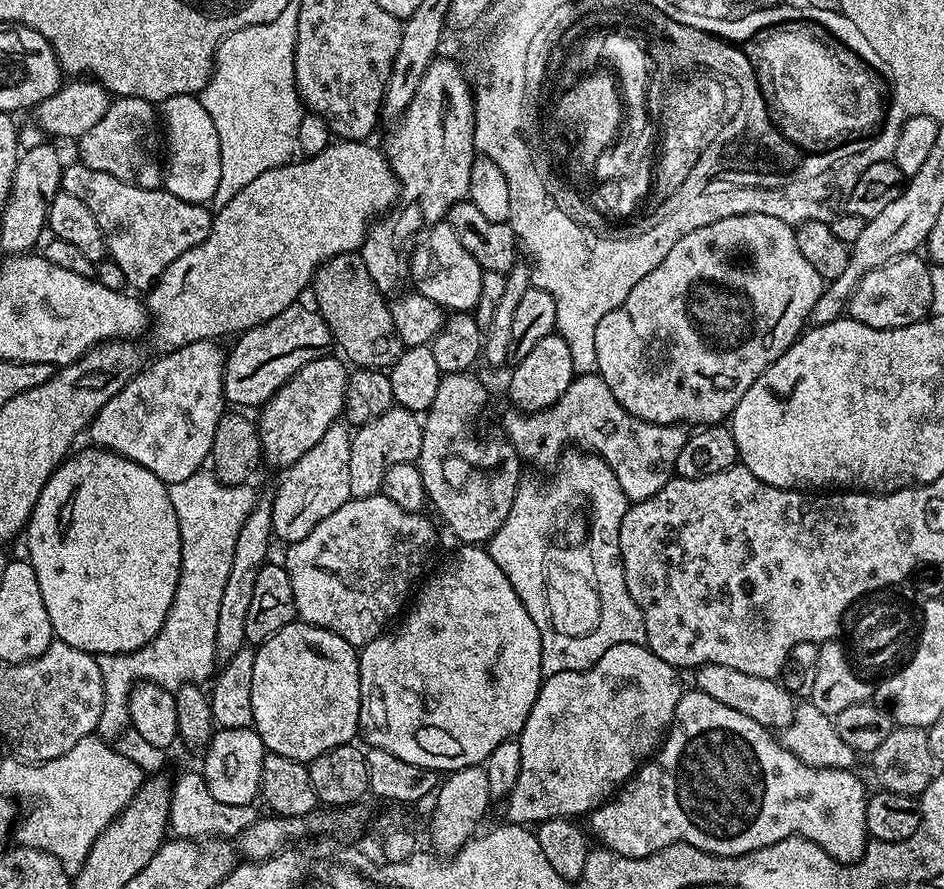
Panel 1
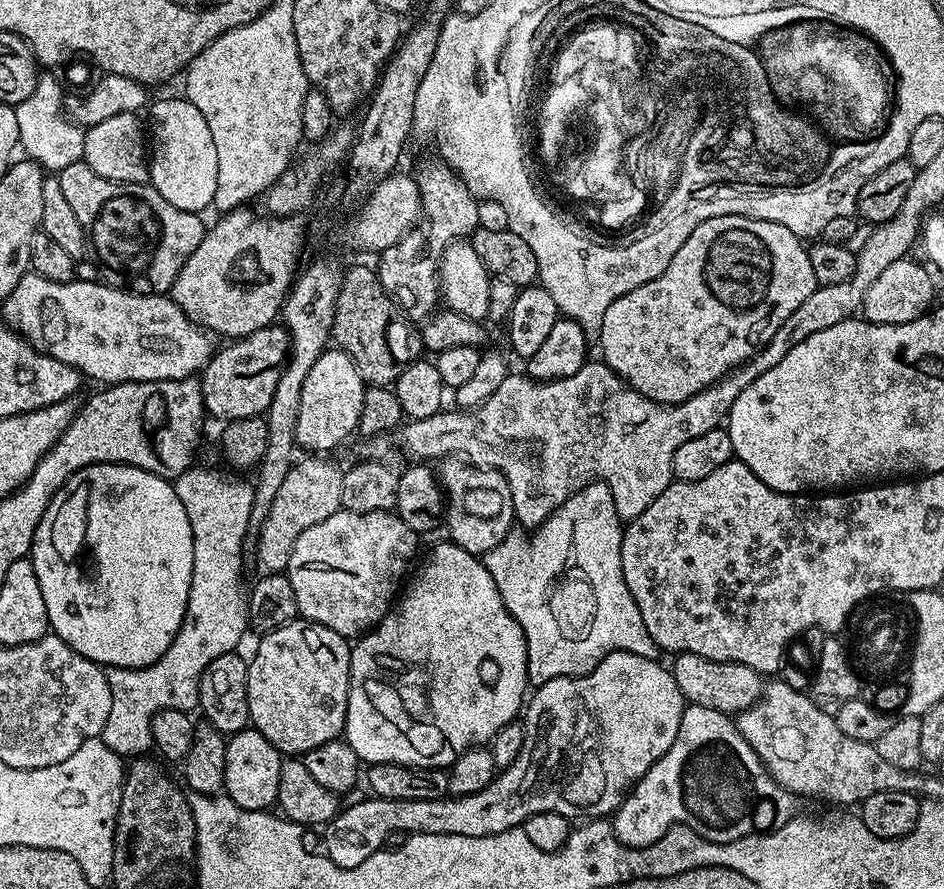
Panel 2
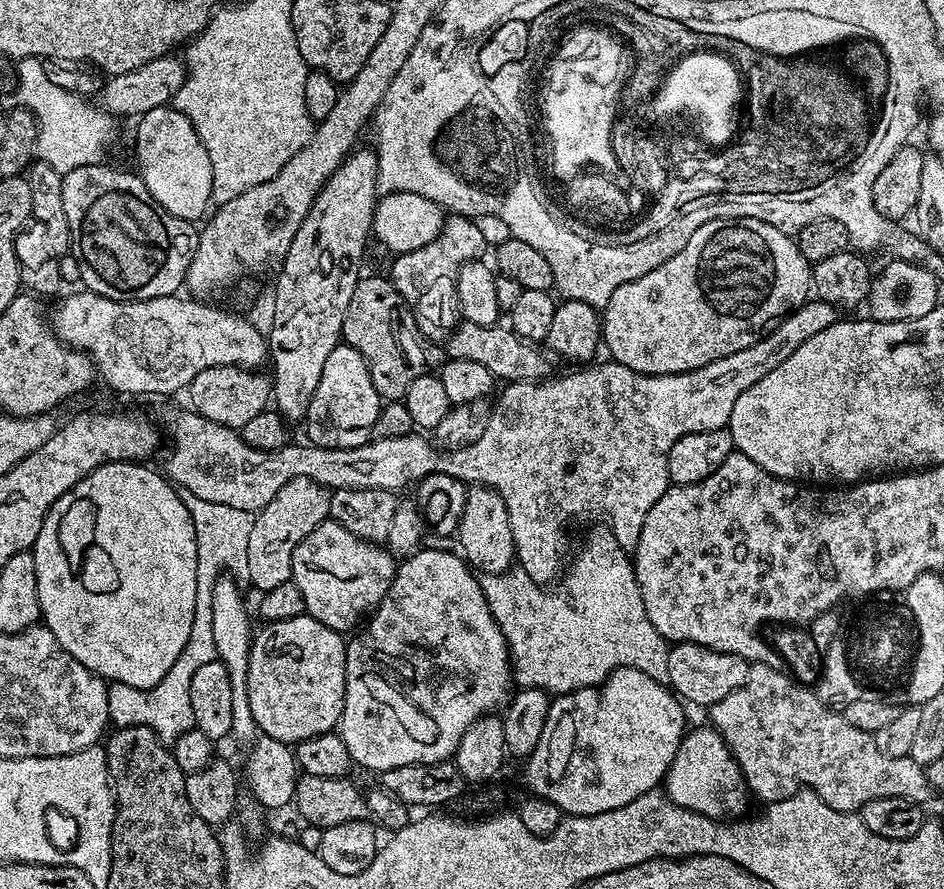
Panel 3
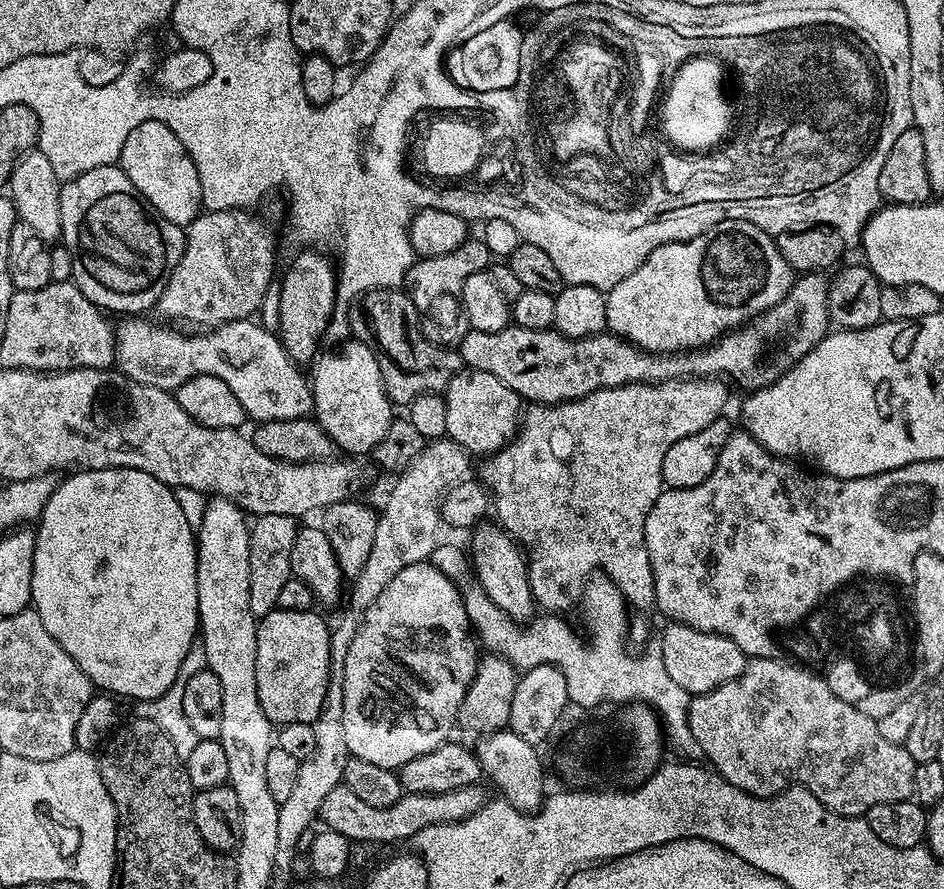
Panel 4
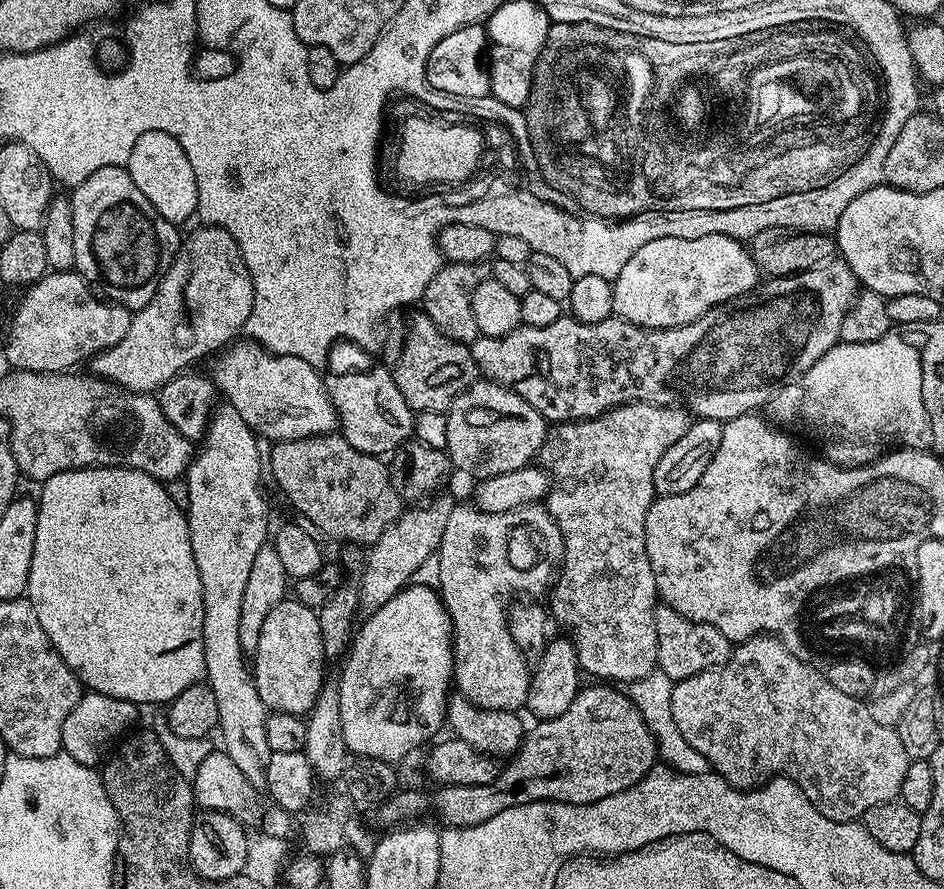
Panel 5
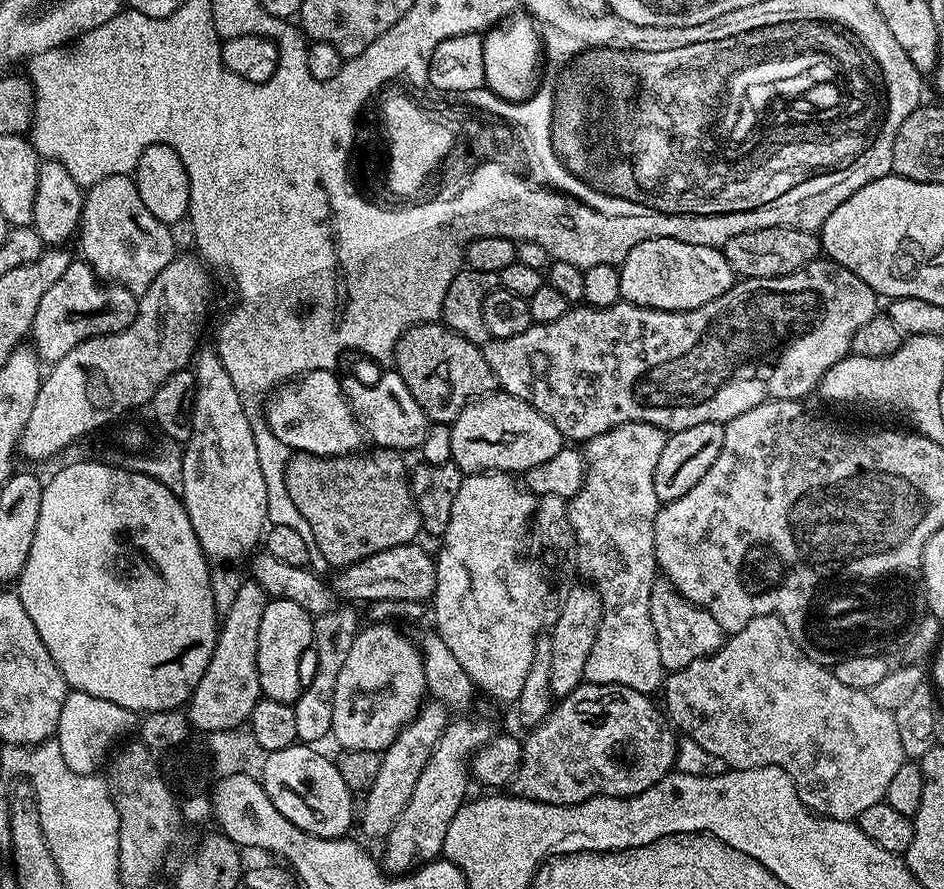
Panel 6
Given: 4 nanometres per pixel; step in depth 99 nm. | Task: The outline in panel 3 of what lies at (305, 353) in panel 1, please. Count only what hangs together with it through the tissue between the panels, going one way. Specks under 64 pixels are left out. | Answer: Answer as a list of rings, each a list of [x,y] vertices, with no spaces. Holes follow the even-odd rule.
[[[214,366],[210,370],[202,370],[202,374],[188,383],[186,395],[191,411],[202,418],[210,418],[210,422],[218,422],[227,428],[237,430],[244,428],[250,418],[258,418],[269,407],[272,394],[272,382],[263,371],[239,368],[238,366]]]

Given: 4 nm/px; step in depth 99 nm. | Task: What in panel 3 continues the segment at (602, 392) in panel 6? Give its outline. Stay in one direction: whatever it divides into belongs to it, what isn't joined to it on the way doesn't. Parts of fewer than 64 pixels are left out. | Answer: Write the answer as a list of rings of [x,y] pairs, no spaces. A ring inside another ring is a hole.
[[[469,320],[457,323],[456,327],[447,333],[447,359],[478,362],[478,366],[490,370],[490,374],[500,382],[545,379],[549,375],[549,357],[546,355],[545,349],[535,343],[523,340],[519,334],[512,331],[511,327],[500,327],[499,323],[477,326],[475,322]]]

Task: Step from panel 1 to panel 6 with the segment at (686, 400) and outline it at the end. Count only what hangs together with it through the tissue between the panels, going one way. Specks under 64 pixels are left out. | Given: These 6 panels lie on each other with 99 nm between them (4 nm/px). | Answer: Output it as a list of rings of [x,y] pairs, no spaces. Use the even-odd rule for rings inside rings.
[[[650,238],[646,242],[638,242],[630,254],[618,265],[620,269],[620,294],[627,303],[646,306],[654,310],[667,312],[685,312],[698,306],[706,306],[714,298],[726,294],[734,283],[732,267],[723,251],[710,246],[690,246],[690,242],[678,242],[678,238]]]

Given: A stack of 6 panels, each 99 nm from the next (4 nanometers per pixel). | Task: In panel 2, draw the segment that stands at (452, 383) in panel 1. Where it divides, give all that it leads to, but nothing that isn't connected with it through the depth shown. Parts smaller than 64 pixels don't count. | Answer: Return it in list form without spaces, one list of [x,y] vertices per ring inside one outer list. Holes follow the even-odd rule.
[[[445,458],[438,464],[438,479],[446,497],[446,528],[451,543],[462,546],[470,554],[483,557],[484,553],[494,550],[498,542],[506,538],[508,532],[513,531],[514,517],[512,514],[512,499],[510,498],[510,486],[506,478],[498,470],[493,468],[478,468],[459,458]]]

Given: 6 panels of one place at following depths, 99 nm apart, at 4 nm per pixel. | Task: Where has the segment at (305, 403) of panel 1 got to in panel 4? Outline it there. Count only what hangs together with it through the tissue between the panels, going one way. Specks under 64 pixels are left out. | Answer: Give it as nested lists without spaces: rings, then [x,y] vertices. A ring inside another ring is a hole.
[[[355,338],[349,339],[341,346],[337,352],[328,352],[319,357],[315,361],[316,369],[310,372],[310,383],[312,385],[312,406],[314,409],[314,419],[317,424],[322,426],[322,430],[329,438],[332,439],[333,445],[337,449],[340,448],[341,453],[351,454],[353,457],[363,457],[363,452],[371,453],[378,446],[378,442],[382,442],[382,438],[386,434],[386,430],[390,430],[394,419],[394,405],[388,399],[384,383],[382,382],[382,374],[378,366],[378,358],[376,351],[368,344],[364,344],[361,340]]]

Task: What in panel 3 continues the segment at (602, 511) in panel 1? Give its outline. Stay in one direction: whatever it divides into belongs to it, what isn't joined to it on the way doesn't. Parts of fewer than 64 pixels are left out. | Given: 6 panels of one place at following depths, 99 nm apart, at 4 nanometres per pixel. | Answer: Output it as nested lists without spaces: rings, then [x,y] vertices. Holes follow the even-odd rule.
[[[607,526],[596,528],[584,540],[584,545],[576,552],[576,557],[571,557],[570,564],[573,564],[573,591],[571,604],[568,603],[567,597],[559,596],[552,593],[547,587],[538,585],[532,581],[530,574],[526,574],[519,568],[513,567],[507,572],[486,572],[479,577],[482,586],[482,594],[486,598],[486,602],[490,606],[490,614],[494,614],[494,622],[498,622],[498,626],[502,630],[502,634],[508,643],[508,655],[512,657],[512,678],[520,688],[542,688],[549,694],[559,694],[574,691],[576,688],[590,688],[599,686],[605,679],[620,667],[634,667],[640,671],[644,671],[652,679],[661,682],[667,681],[668,678],[668,649],[669,641],[662,638],[662,634],[658,634],[658,630],[654,630],[654,626],[650,626],[650,618],[646,618],[646,606],[642,606],[642,594],[640,587],[636,581],[636,572],[632,569],[632,562],[629,553],[618,542],[618,538],[614,538],[612,529]]]

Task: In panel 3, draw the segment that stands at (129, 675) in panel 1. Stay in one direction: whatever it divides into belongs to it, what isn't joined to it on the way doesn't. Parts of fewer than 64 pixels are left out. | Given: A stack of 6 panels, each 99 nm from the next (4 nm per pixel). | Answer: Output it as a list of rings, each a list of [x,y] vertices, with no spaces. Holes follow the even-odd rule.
[[[185,488],[179,489],[179,493],[186,510],[190,510],[198,546],[198,594],[190,638],[182,654],[175,659],[174,666],[166,670],[166,678],[162,678],[156,686],[135,688],[125,684],[108,684],[108,719],[116,728],[146,726],[153,728],[157,736],[168,742],[175,741],[177,736],[196,726],[194,710],[190,710],[190,682],[201,666],[217,659],[212,613],[214,586],[225,574],[230,574],[231,579],[240,586],[249,583],[246,545],[250,543],[250,526],[254,519],[251,512],[234,510],[234,506],[222,506],[218,502],[206,502],[206,498],[198,498],[198,494],[190,494],[190,490]]]

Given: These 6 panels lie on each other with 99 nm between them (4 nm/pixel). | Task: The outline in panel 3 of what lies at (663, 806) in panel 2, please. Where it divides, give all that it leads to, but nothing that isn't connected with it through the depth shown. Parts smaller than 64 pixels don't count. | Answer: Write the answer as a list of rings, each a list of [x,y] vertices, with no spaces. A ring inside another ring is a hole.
[[[711,726],[696,728],[693,732],[692,729],[685,731],[684,738],[674,754],[674,762],[668,767],[667,775],[662,781],[662,788],[673,804],[682,806],[691,812],[702,814],[717,822],[728,822],[733,818],[743,817],[744,811],[748,808],[748,792],[750,796],[750,788],[746,783],[744,769],[741,768],[736,757],[726,746],[726,742],[721,738],[720,733]]]

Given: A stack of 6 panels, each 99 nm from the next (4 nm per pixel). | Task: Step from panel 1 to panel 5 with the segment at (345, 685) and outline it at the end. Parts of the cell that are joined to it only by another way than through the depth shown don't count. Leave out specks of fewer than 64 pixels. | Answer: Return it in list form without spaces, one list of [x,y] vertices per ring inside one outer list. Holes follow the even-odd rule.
[[[285,598],[281,604],[270,610],[266,622],[262,625],[262,634],[258,634],[258,646],[251,661],[252,681],[256,684],[258,698],[269,713],[285,712],[295,716],[304,716],[312,711],[320,688],[326,679],[326,673],[320,669],[320,663],[326,660],[320,633],[320,618],[315,608],[299,604],[295,598]]]

